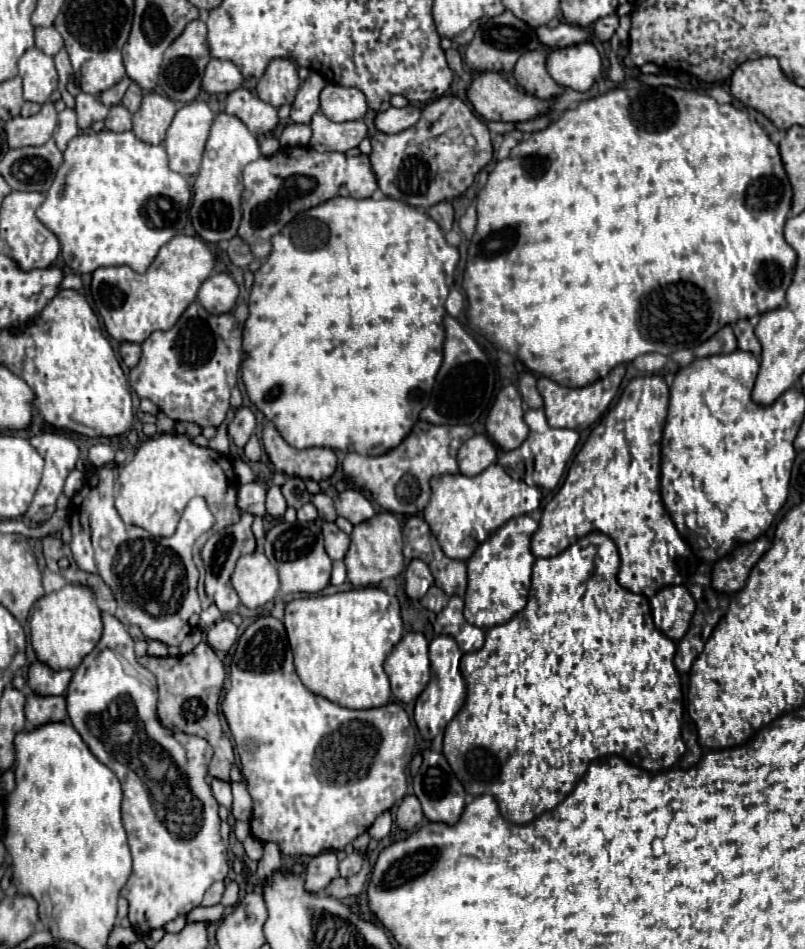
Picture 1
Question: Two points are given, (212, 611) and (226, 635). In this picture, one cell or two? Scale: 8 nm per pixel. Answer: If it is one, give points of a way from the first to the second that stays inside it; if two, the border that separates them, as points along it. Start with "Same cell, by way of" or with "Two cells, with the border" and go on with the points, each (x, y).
Two cells, with the border (203, 634), (205, 634), (210, 629), (210, 627), (214, 625), (214, 623), (220, 621), (220, 619), (224, 618), (225, 616)

